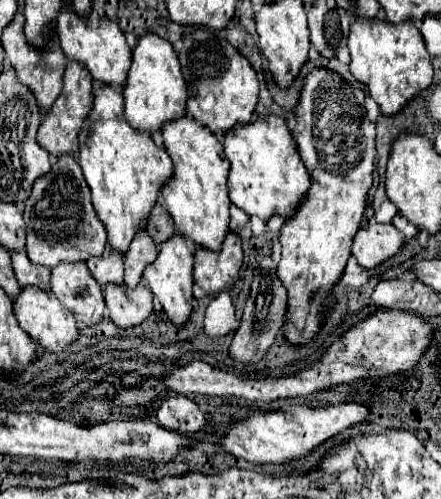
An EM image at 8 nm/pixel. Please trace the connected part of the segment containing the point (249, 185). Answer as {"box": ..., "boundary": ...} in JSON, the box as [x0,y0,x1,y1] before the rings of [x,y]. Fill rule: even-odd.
{"box":[223,115,309,221],"boundary":[[[265,115],[245,125],[237,123],[223,133],[223,151],[231,163],[227,177],[229,197],[239,209],[247,215],[257,215],[263,221],[267,221],[273,211],[287,219],[297,209],[301,197],[307,193],[309,173],[283,117]]]}

